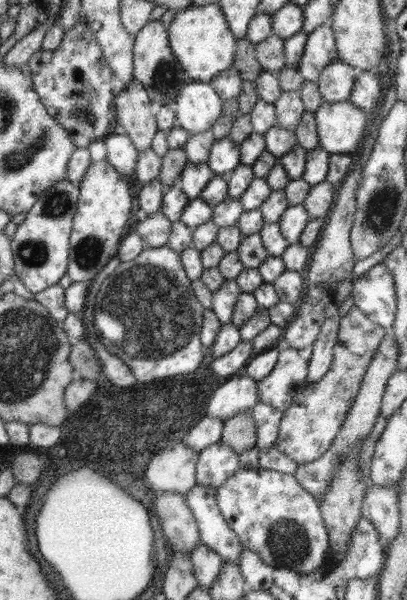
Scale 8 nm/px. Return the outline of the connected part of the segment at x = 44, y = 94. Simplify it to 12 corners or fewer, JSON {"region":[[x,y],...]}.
{"region":[[93,26],[27,66],[46,111],[87,148],[111,133],[118,84]]}

